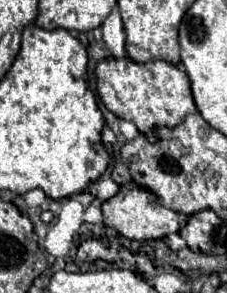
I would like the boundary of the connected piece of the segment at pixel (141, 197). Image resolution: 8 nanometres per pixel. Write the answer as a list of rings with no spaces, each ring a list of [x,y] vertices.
[[[126,183],[120,187],[120,191],[102,203],[102,217],[104,217],[104,225],[116,229],[120,235],[128,237],[128,239],[136,239],[136,241],[148,241],[148,239],[162,239],[170,233],[178,233],[186,221],[188,215],[176,213],[172,209],[166,209],[164,205],[160,205],[160,201],[154,197],[154,193],[142,189],[136,183]]]

